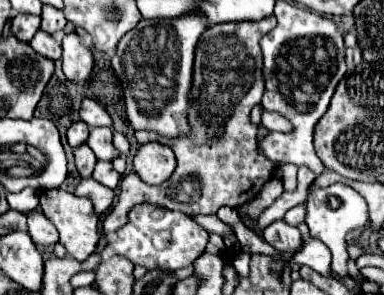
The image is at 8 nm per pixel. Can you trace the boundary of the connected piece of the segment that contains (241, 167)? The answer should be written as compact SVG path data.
M275 16L259 22L227 22L207 28L195 50L193 100L189 108L193 136L179 136L169 144L177 156L177 170L171 180L159 186L144 183L135 172L123 177L119 200L101 224L103 234L117 232L127 222L127 212L141 202L185 214L215 214L221 206L239 208L257 196L261 186L273 176L275 164L257 154L257 126L249 122L249 112L261 102L265 90L259 42L273 28Z

